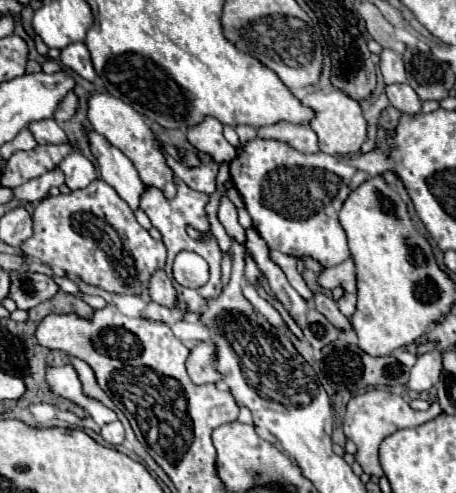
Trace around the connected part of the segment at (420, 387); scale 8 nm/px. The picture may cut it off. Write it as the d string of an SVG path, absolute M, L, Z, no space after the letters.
M426 352L422 356L418 356L418 362L414 364L414 368L410 370L410 380L408 380L408 388L416 390L416 392L424 392L430 390L440 376L440 352Z

